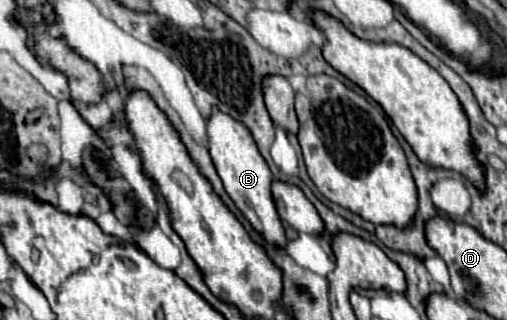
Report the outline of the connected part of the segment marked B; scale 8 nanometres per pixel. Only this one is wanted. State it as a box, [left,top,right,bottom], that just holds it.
[208,113,286,249]

